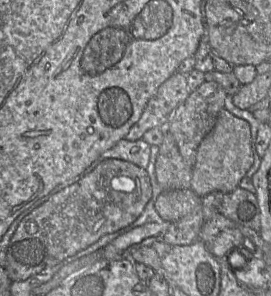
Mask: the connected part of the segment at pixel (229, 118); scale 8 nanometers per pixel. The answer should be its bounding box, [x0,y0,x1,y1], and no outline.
[190,108,253,197]

